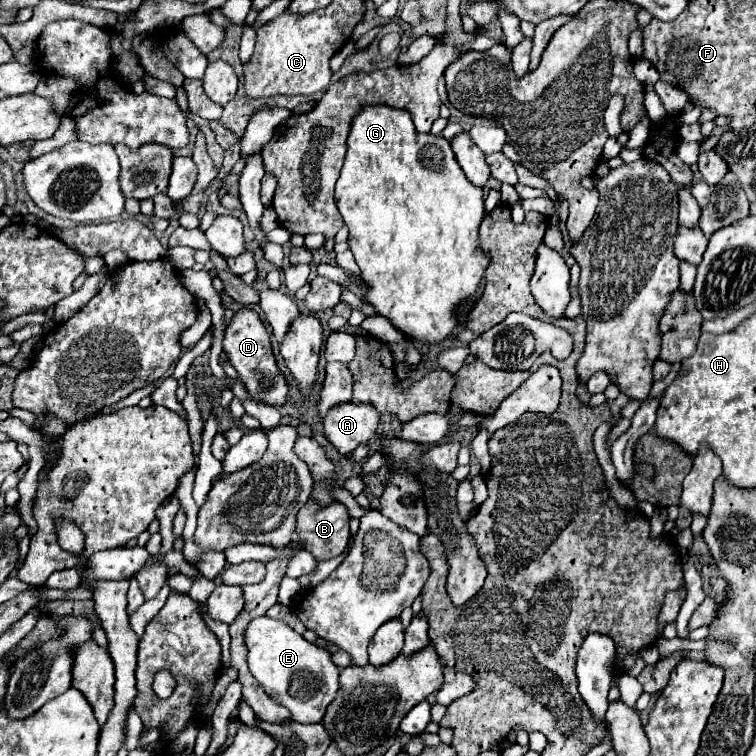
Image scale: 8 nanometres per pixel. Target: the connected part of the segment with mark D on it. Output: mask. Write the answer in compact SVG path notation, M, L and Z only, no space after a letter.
M244 307L232 317L230 325L226 327L226 335L224 335L224 353L228 355L232 367L238 371L238 377L242 379L248 395L254 401L264 403L264 405L272 405L272 407L282 407L288 401L290 385L276 365L270 337L268 337L256 311Z

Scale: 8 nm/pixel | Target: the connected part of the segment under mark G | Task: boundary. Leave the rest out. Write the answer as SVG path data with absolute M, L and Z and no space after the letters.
M376 105L376 107L364 107L352 121L352 129L348 135L348 153L346 161L342 167L342 173L336 181L336 205L344 217L344 225L348 227L348 243L350 251L354 253L354 261L360 267L360 277L366 283L366 293L364 299L366 303L374 305L378 315L386 317L406 339L416 339L420 343L440 343L446 337L452 335L452 331L458 325L458 313L460 307L466 301L474 301L480 295L480 281L484 277L486 267L490 265L490 253L480 249L480 237L478 237L478 227L484 217L484 197L482 197L482 187L472 185L464 171L460 169L450 143L444 137L436 137L430 133L416 133L414 123L410 113L404 109L390 109L386 105Z

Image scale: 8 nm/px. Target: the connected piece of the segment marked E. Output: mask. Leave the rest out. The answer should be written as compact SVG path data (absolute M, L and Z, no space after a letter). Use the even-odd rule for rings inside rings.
M264 615L264 617L256 617L256 619L252 619L252 621L248 623L248 627L246 627L246 631L244 631L244 641L246 641L246 647L248 647L248 667L250 667L250 673L252 673L254 679L264 687L264 691L266 691L276 703L284 705L284 707L292 713L292 719L294 719L294 721L298 721L298 723L322 723L322 717L324 717L324 713L326 713L326 707L332 703L332 699L336 697L336 691L338 691L338 673L340 673L340 669L332 663L330 653L324 651L324 649L320 649L320 647L316 647L314 643L308 643L302 635L294 633L286 623L282 623L282 621L278 621L278 619L270 619L270 617L266 617L266 615Z

